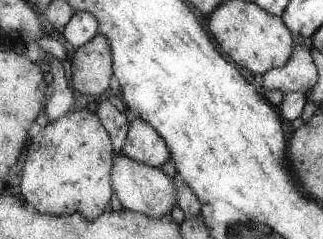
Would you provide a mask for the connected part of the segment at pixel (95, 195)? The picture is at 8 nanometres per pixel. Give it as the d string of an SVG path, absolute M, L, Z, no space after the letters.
M91 110L70 111L55 121L44 124L41 131L31 139L27 150L27 161L21 177L21 195L25 202L38 212L54 216L83 214L87 219L99 217L111 201L113 149L107 130Z

